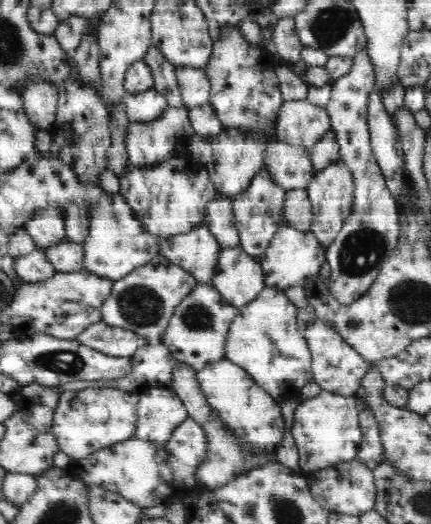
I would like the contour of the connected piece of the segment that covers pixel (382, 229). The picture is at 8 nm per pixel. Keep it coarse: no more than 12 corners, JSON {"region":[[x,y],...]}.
{"region":[[366,50],[324,107],[353,173],[328,245],[329,292],[349,305],[395,253],[401,215],[372,155]]}

